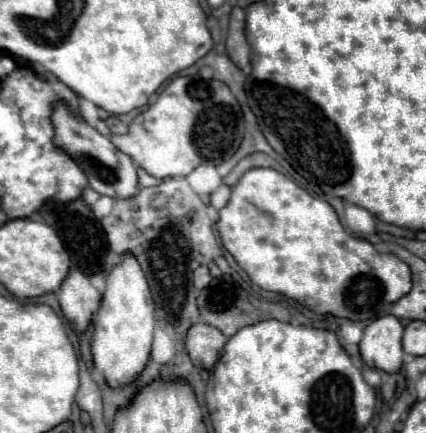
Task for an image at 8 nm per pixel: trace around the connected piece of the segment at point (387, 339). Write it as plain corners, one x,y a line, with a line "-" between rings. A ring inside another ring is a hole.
384,316
372,320
360,340
362,360
372,368
384,370
388,374
398,374
404,364
402,348
404,326
394,316

